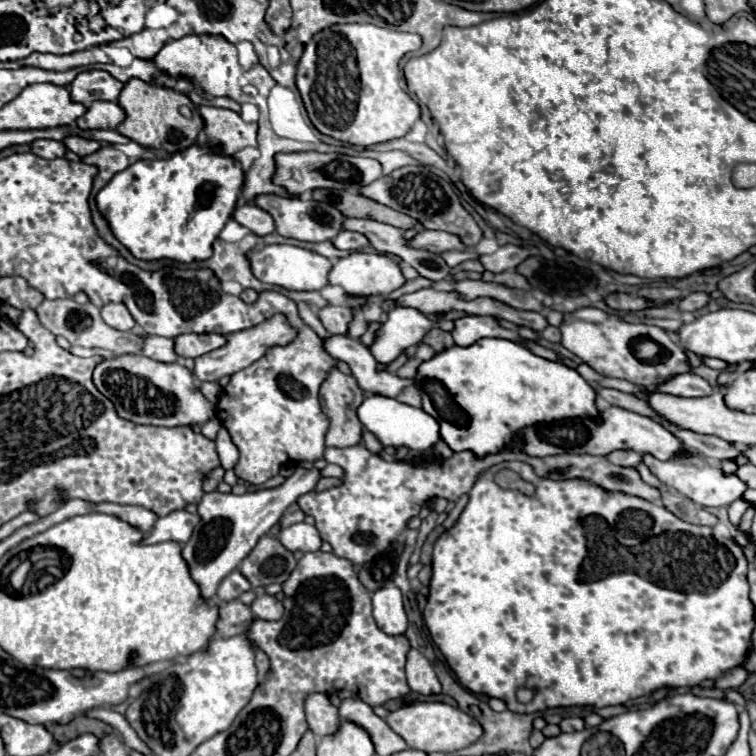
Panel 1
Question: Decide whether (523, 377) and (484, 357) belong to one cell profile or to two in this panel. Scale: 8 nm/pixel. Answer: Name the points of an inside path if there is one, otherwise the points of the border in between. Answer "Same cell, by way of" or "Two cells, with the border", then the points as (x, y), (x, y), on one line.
Same cell, by way of (525, 375)

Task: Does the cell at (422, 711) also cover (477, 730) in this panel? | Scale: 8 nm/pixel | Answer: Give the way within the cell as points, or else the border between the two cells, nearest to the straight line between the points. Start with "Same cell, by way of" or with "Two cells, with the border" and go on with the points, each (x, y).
Same cell, by way of (453, 719)

